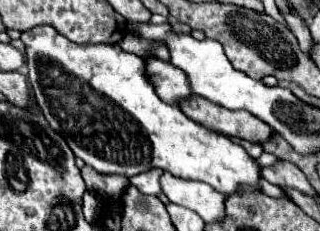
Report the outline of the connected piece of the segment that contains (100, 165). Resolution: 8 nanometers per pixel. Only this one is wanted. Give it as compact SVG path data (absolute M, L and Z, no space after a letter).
M41 25L21 35L27 49L29 83L35 91L37 105L47 123L65 137L75 157L83 159L89 167L103 175L133 177L159 167L183 179L195 179L211 185L225 197L239 193L241 187L253 187L259 191L261 165L243 151L237 143L221 133L213 133L203 125L191 121L177 105L169 105L159 99L155 85L147 77L147 61L139 55L119 49L119 45L77 45L59 35L53 27Z

